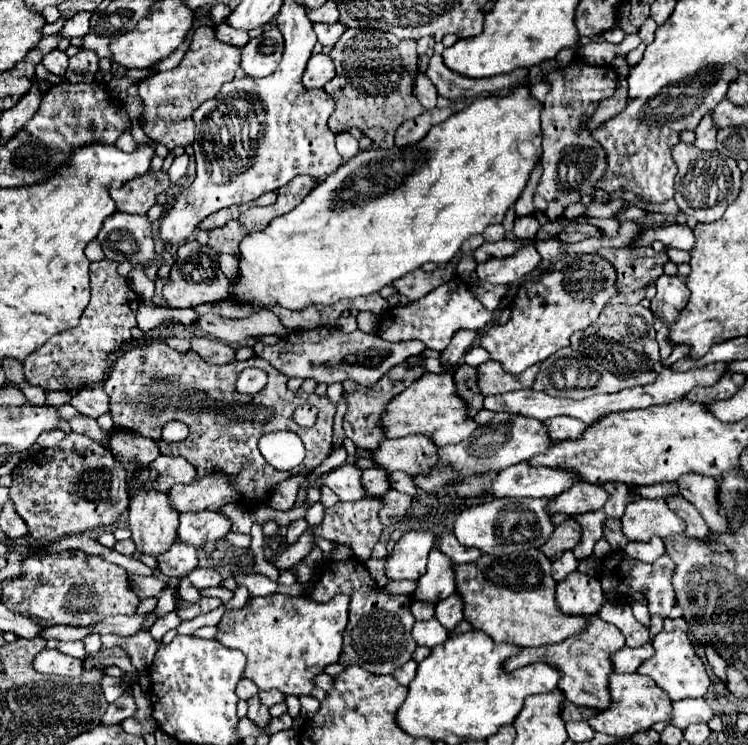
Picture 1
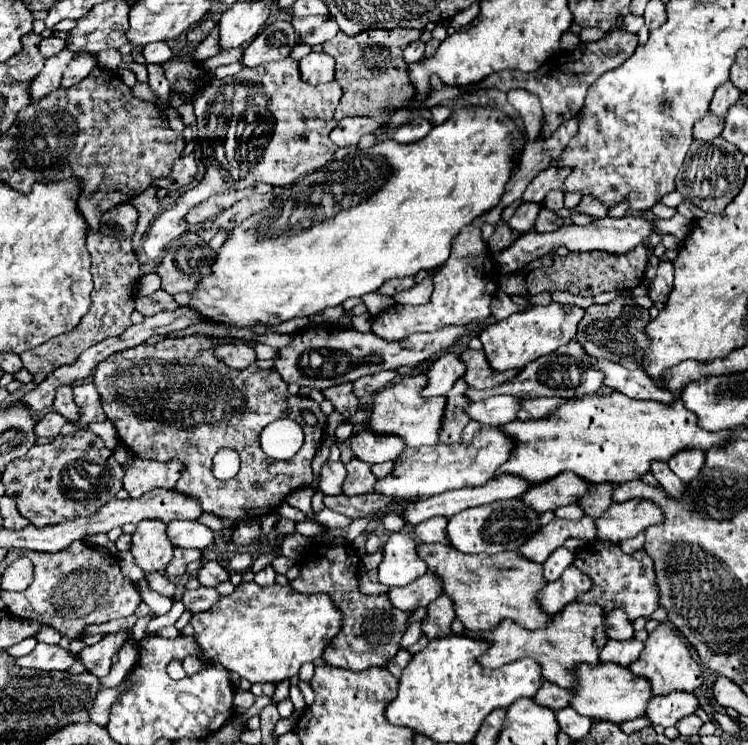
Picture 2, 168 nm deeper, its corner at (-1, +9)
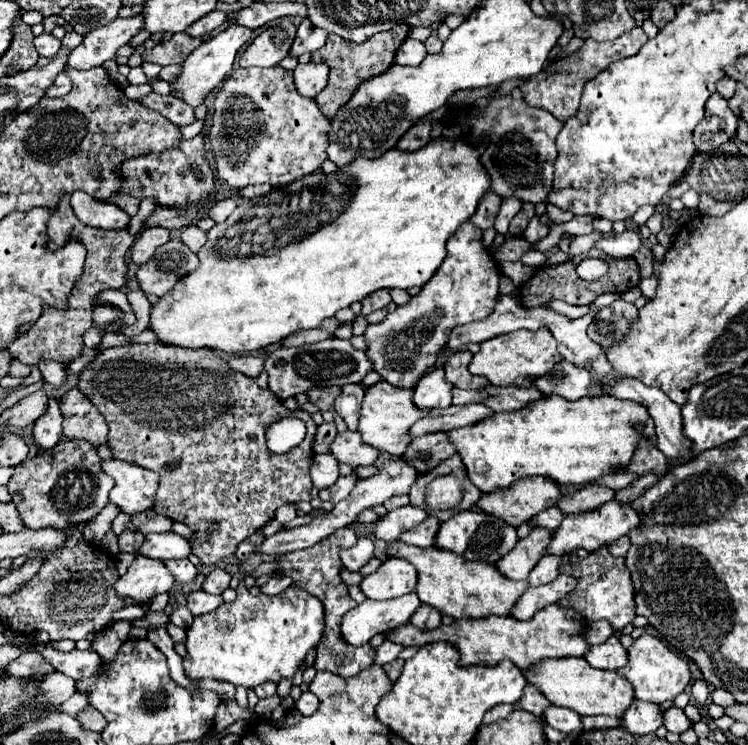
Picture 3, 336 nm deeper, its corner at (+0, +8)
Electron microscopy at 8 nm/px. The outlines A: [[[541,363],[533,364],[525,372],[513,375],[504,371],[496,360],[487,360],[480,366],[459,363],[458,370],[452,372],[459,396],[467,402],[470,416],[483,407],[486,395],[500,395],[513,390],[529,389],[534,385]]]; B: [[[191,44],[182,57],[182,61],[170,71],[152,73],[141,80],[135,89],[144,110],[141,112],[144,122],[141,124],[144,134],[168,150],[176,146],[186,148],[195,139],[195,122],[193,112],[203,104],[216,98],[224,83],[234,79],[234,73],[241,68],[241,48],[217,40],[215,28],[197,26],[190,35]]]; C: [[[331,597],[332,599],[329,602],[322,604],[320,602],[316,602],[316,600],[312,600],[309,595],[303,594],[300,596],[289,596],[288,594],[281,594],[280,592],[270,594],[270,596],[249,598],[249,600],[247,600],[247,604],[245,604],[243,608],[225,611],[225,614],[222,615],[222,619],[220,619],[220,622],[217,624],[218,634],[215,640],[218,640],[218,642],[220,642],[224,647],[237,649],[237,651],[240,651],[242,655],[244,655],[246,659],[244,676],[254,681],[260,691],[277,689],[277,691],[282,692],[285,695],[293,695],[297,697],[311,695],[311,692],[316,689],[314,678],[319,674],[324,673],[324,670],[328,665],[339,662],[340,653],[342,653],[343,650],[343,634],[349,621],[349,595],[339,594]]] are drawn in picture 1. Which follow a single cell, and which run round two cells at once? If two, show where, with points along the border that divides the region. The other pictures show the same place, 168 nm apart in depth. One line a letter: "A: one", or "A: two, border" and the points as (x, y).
A: two, border (478, 367), (476, 384), (484, 396)
B: one
C: one

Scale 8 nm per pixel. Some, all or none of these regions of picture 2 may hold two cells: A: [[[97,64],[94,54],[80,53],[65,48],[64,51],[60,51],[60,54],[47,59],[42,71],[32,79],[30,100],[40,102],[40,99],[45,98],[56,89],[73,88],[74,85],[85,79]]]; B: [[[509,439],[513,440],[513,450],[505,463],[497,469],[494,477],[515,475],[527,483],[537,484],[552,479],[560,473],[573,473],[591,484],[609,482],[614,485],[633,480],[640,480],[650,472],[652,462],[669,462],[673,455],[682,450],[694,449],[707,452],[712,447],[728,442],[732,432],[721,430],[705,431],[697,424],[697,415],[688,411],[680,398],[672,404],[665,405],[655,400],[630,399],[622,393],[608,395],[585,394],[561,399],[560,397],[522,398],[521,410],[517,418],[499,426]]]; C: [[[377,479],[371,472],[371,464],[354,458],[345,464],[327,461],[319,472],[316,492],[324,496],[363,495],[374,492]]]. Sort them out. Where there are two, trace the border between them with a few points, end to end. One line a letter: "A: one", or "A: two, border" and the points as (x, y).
A: two, border (81, 53), (76, 55), (65, 67), (60, 79), (60, 87)
B: two, border (564, 399), (551, 412), (540, 418), (517, 418)
C: two, border (345, 465), (346, 474), (341, 485), (342, 493)

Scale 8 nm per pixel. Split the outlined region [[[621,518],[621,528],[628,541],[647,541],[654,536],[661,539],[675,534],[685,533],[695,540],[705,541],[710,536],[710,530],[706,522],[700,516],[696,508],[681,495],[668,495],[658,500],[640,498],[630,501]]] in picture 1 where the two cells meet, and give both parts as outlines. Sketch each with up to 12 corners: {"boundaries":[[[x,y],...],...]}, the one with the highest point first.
{"boundaries":[[[668,495],[668,507],[684,520],[684,533],[695,540],[710,536],[706,522],[681,495]],[[638,497],[621,518],[628,541],[684,533],[665,498]]]}

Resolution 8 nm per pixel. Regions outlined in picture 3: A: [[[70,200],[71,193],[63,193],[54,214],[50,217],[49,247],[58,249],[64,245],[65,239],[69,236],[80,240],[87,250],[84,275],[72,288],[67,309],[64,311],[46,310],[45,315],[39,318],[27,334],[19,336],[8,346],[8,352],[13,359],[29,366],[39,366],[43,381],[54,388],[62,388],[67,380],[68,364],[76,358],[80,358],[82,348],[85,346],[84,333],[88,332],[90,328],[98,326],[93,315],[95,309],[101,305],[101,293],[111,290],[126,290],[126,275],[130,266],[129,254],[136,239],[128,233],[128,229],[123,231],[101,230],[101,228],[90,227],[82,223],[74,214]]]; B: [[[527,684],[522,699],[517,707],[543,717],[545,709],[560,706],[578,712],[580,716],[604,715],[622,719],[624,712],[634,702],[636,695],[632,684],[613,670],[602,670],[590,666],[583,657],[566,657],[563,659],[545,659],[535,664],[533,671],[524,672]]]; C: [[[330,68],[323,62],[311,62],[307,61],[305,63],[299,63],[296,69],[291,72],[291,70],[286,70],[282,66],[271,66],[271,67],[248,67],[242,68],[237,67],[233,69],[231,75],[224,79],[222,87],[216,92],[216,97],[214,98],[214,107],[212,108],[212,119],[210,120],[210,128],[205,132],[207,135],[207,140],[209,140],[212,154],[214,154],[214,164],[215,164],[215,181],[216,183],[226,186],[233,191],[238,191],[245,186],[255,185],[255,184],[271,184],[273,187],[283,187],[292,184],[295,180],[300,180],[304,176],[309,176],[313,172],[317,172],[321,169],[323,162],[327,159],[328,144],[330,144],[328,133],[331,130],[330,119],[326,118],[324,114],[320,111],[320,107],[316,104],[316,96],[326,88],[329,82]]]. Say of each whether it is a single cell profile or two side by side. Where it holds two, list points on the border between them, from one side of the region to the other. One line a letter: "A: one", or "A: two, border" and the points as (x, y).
A: two, border (39, 365), (41, 362), (51, 359), (67, 366)
B: two, border (529, 683), (533, 683), (553, 704)
C: two, border (293, 72), (292, 79), (295, 89), (305, 96), (314, 98)

